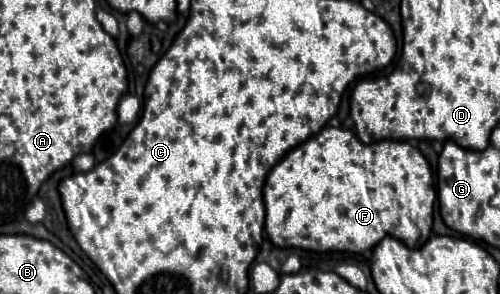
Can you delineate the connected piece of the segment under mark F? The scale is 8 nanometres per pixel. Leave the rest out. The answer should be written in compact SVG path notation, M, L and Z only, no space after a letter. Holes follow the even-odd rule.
M326 126L320 134L308 138L296 146L296 150L290 150L268 174L264 184L266 234L278 248L302 248L312 252L360 254L372 250L386 236L416 248L424 246L432 234L434 200L436 190L430 165L414 146L396 140L362 144L350 130ZM400 186L404 186L410 202L396 202Z

